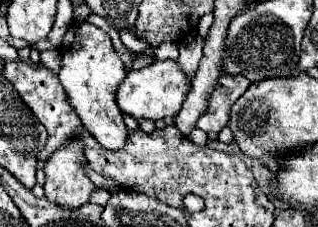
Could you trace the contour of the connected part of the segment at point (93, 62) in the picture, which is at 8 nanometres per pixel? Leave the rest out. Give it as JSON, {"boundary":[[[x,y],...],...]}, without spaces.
{"boundary":[[[70,24],[62,44],[62,68],[58,76],[68,94],[68,102],[84,122],[86,130],[108,150],[122,148],[128,128],[116,104],[116,90],[126,74],[110,36],[94,24]]]}

